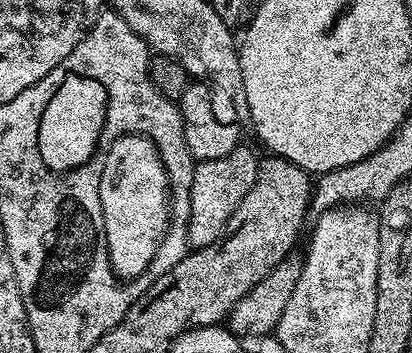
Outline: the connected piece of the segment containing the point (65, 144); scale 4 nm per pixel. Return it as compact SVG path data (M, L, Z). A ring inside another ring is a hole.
M75 76L67 78L43 116L39 138L41 138L41 152L43 152L45 160L55 168L65 168L65 166L81 162L89 154L89 150L95 150L93 138L97 137L97 130L105 118L105 112L107 112L105 92L101 86L95 86L93 80L83 80L83 78L75 78ZM69 102L71 104L75 102L75 110L79 110L79 112L75 112L75 120L63 120L63 118L73 118L73 114L69 116L69 112L59 112L59 110L67 110Z

